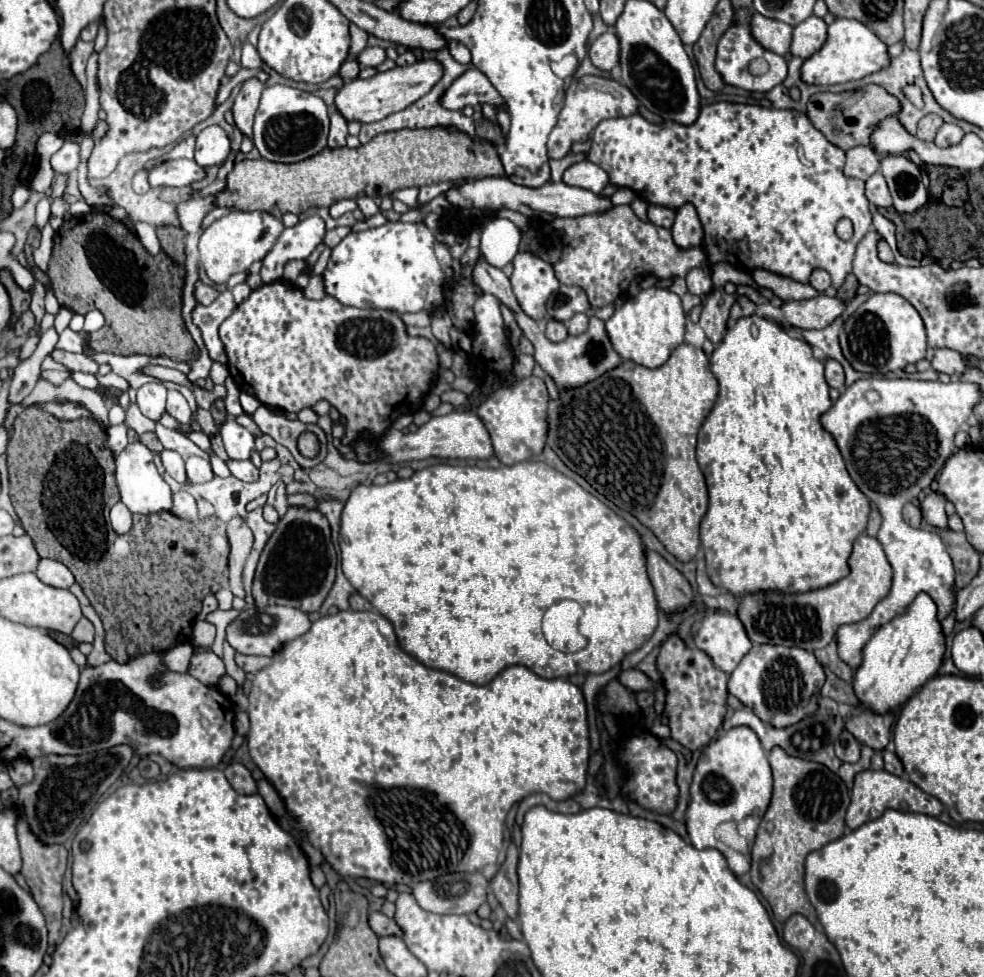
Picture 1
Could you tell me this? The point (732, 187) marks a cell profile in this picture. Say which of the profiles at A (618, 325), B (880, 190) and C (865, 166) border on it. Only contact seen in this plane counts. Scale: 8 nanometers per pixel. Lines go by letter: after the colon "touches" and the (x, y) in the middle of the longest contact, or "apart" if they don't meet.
A: apart
B: touches (865, 195)
C: touches (848, 175)

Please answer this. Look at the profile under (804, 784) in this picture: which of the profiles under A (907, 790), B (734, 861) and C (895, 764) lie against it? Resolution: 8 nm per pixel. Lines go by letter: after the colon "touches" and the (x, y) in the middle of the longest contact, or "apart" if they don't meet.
A: touches (846, 810)
B: touches (770, 798)
C: apart

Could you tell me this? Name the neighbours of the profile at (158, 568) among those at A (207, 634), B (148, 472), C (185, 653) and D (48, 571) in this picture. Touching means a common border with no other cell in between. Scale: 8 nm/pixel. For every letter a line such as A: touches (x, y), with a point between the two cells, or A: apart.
A: touches (192, 634)
B: touches (115, 478)
C: touches (175, 645)
D: touches (64, 565)

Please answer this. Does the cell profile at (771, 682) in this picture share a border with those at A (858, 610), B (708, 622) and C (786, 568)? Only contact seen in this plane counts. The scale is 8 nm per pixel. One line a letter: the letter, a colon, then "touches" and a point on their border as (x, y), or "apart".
A: touches (785, 645)
B: touches (740, 660)
C: apart

